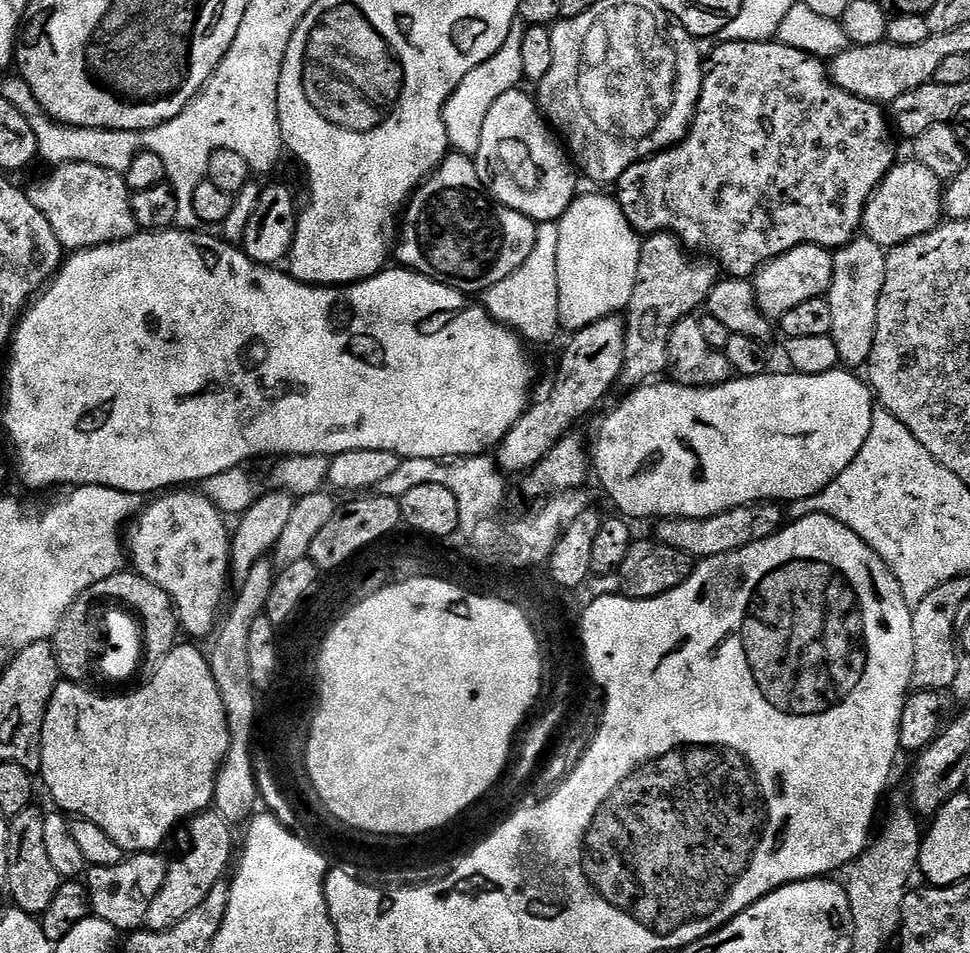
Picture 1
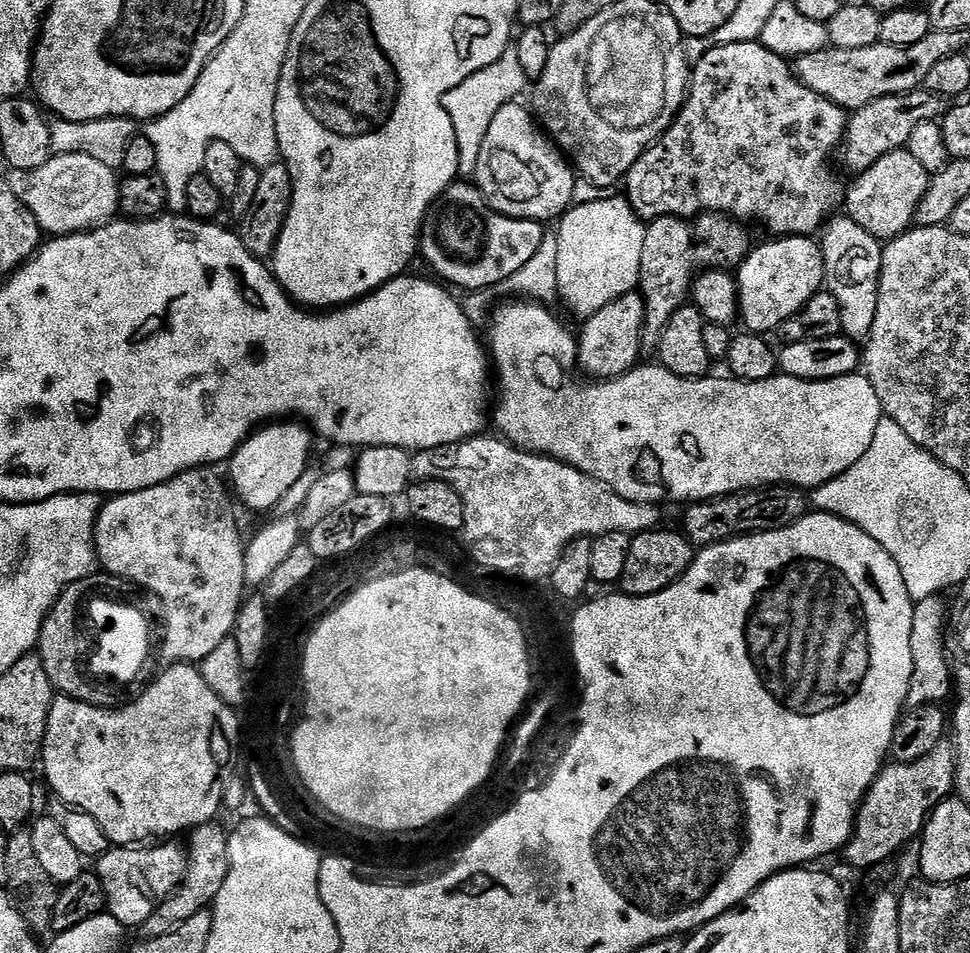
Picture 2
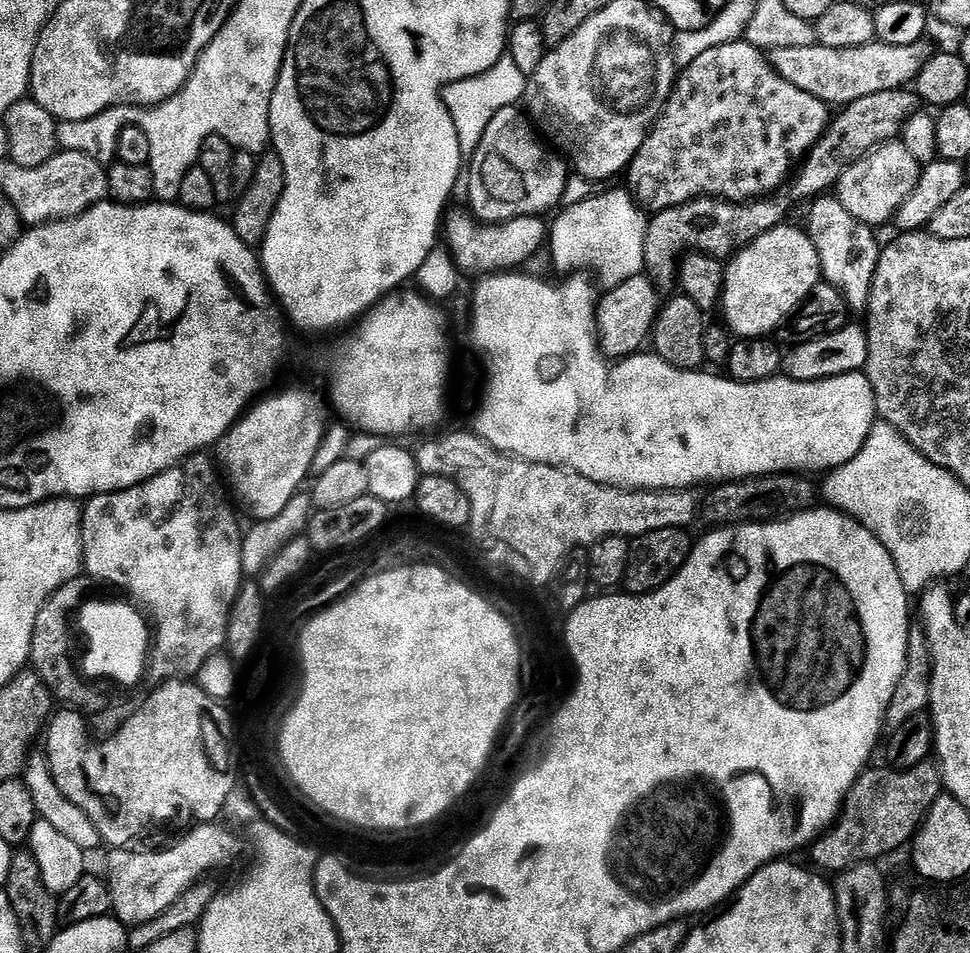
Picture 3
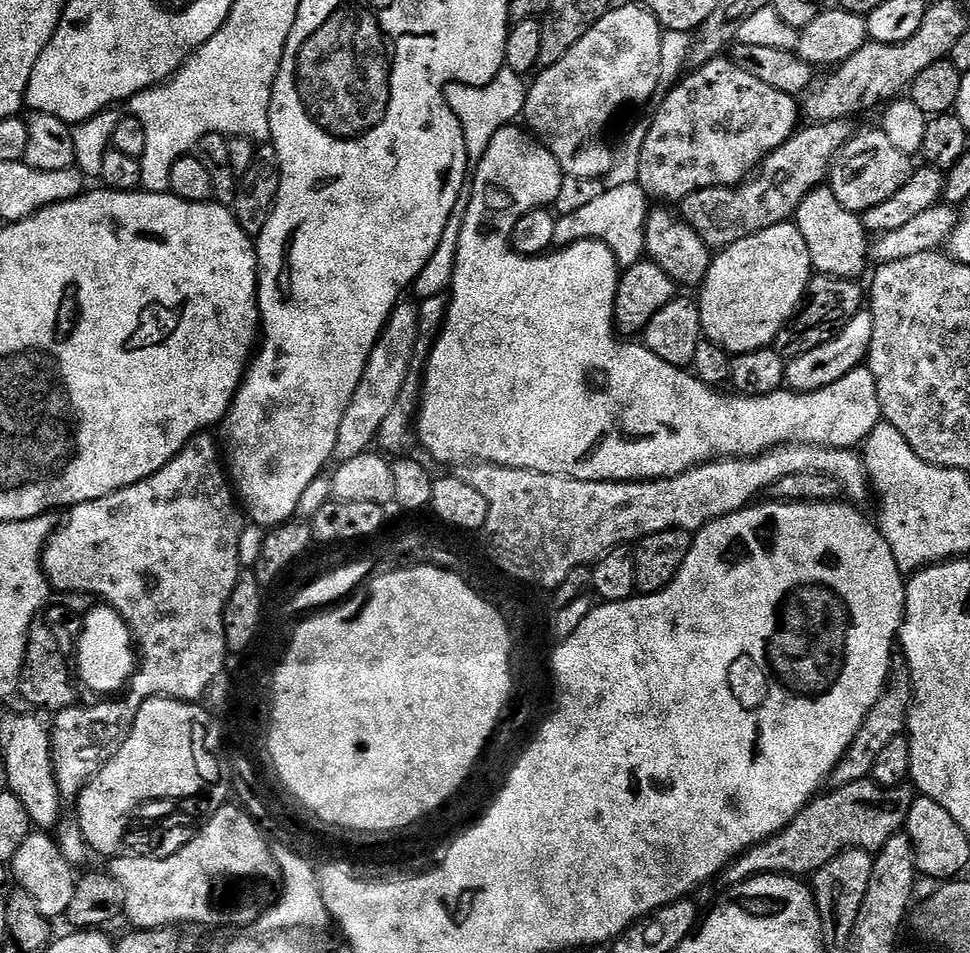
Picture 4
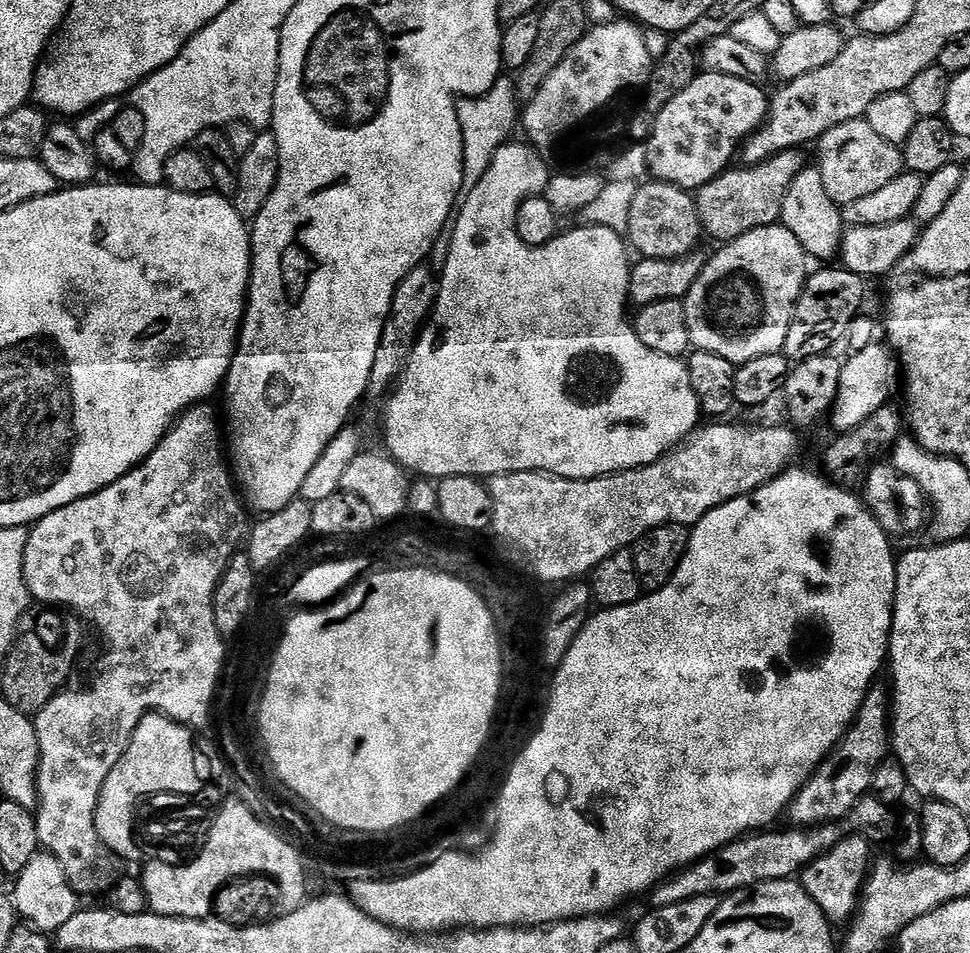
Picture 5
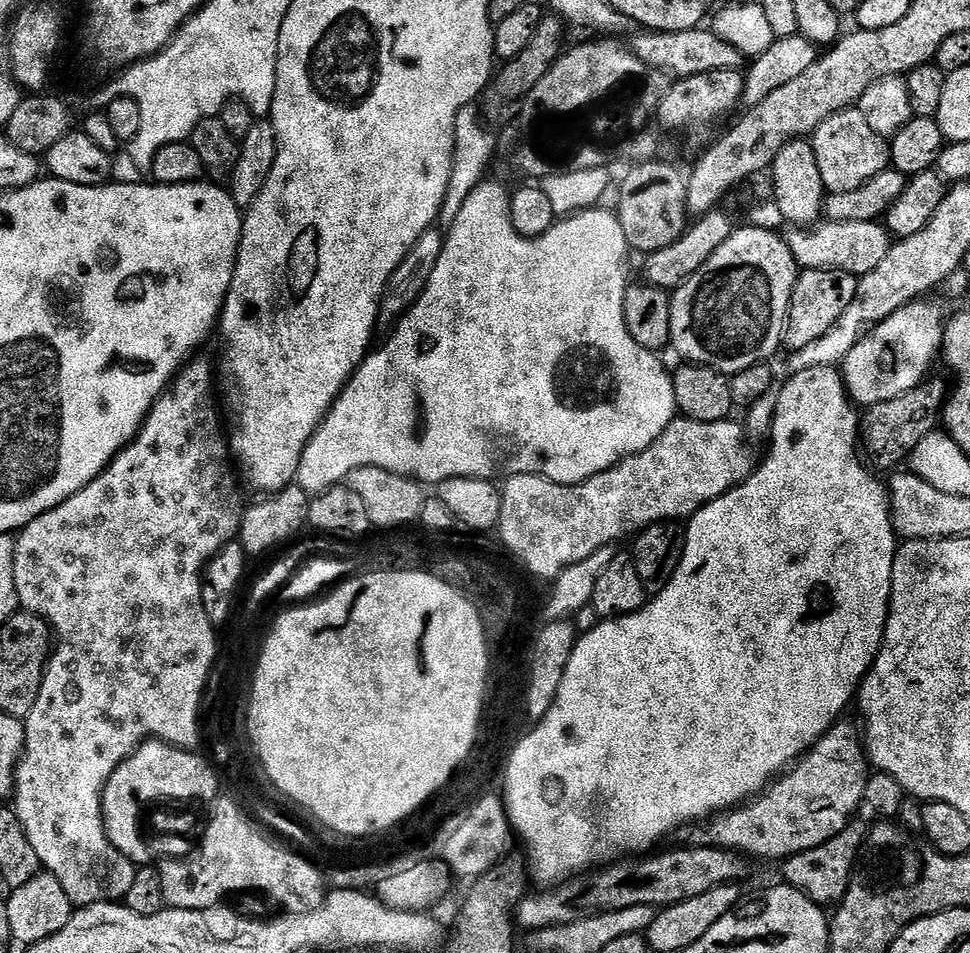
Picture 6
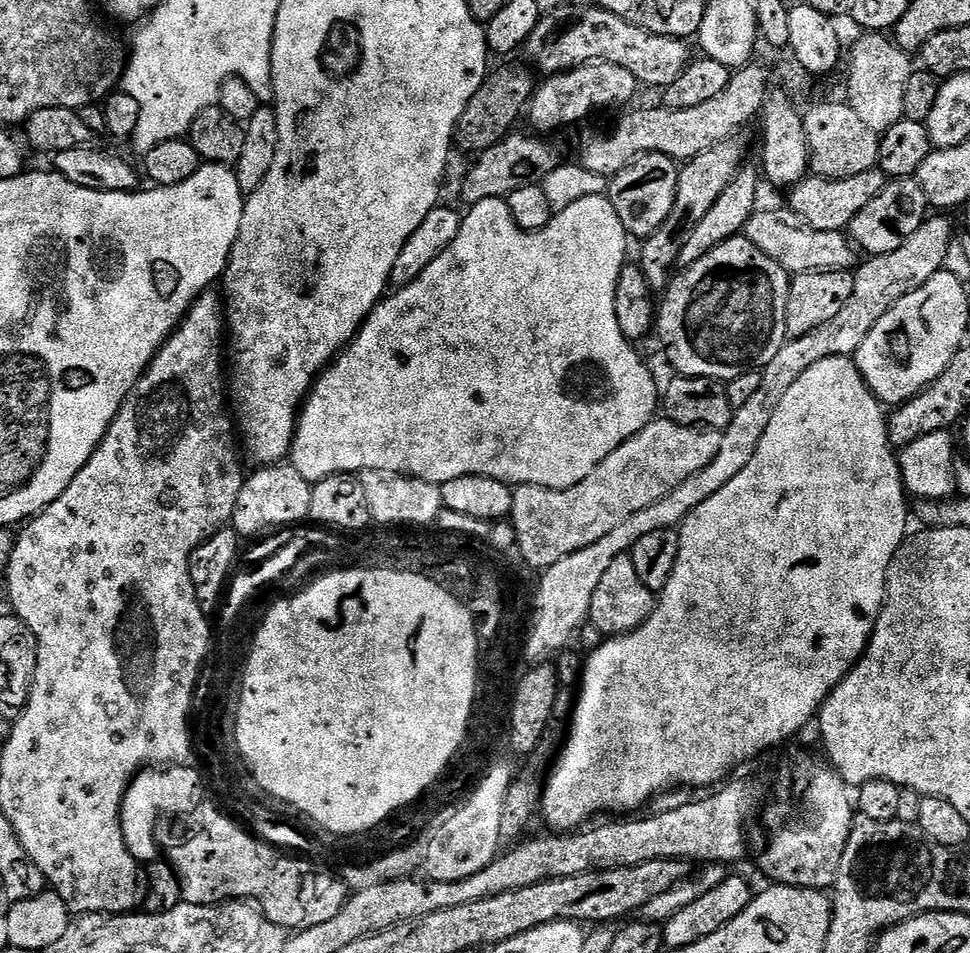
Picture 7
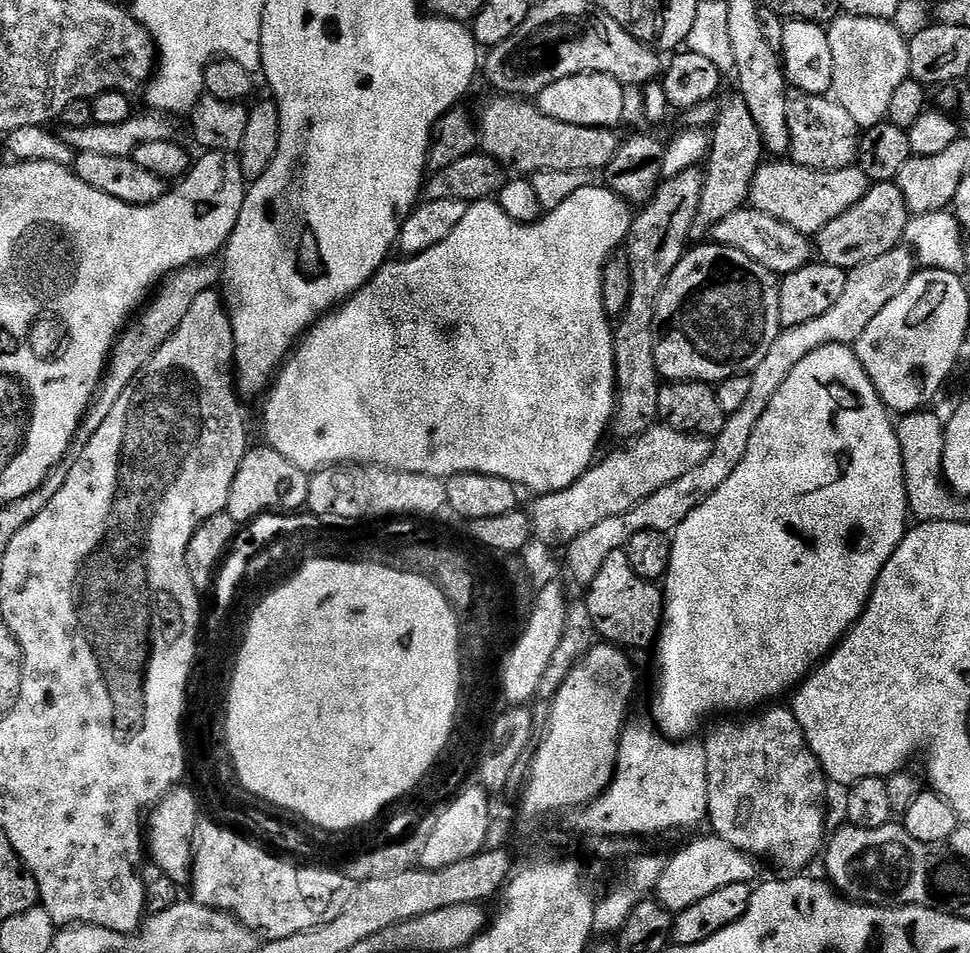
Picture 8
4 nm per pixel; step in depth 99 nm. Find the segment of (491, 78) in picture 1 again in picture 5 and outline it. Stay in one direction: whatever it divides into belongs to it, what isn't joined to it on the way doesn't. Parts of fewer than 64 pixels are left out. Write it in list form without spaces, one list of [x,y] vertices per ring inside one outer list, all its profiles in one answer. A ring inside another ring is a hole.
[[[501,78],[486,90],[486,94],[457,99],[456,113],[464,143],[464,192],[467,193],[482,182],[482,174],[486,174],[486,170],[490,170],[490,162],[494,162],[494,154],[513,139],[512,131],[515,128],[517,131],[522,116],[522,104],[515,83]]]

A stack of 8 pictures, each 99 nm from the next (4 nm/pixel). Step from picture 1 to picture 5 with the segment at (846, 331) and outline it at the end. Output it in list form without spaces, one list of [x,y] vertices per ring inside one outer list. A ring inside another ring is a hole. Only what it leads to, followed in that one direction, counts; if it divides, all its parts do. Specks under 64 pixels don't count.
[[[806,166],[800,171],[798,178],[790,182],[790,190],[786,190],[786,198],[782,202],[780,220],[790,230],[790,234],[798,238],[798,242],[813,261],[832,262],[837,259],[846,231],[844,214],[841,205],[835,204],[830,194],[826,194],[819,167]]]

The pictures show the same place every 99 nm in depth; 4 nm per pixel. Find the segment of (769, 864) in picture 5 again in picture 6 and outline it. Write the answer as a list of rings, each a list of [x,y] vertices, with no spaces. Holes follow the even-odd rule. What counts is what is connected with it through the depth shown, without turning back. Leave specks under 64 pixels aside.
[[[687,847],[672,848],[669,852],[660,850],[635,862],[616,862],[547,890],[533,891],[516,905],[515,923],[527,930],[535,930],[566,926],[575,920],[627,910],[629,906],[650,906],[657,910],[669,908],[678,902],[687,902],[689,898],[698,898],[698,894],[706,894],[706,890],[714,890],[714,886],[736,884],[748,872],[749,861],[735,852],[727,852],[725,848]]]

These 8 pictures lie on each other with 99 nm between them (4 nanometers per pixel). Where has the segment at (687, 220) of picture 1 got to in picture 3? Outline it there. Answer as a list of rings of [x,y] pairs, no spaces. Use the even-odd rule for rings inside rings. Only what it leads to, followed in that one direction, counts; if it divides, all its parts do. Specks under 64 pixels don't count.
[[[743,39],[735,40],[732,44],[714,46],[710,50],[706,50],[706,54],[701,54],[696,61],[690,62],[690,66],[683,68],[677,75],[676,83],[672,85],[672,93],[666,102],[666,106],[661,110],[660,117],[656,119],[651,132],[642,142],[638,154],[626,169],[626,177],[628,176],[629,184],[627,184],[627,187],[631,191],[632,199],[648,214],[670,210],[670,206],[682,206],[686,202],[697,198],[719,198],[733,202],[747,202],[763,198],[775,193],[783,185],[780,183],[784,179],[786,179],[785,181],[789,179],[794,165],[803,161],[804,157],[808,155],[808,151],[821,140],[829,123],[829,105],[822,103],[818,98],[814,98],[814,94],[806,94],[804,90],[798,90],[796,86],[790,86],[790,82],[786,82],[773,71],[771,65],[766,61],[765,53],[761,49],[745,42]]]

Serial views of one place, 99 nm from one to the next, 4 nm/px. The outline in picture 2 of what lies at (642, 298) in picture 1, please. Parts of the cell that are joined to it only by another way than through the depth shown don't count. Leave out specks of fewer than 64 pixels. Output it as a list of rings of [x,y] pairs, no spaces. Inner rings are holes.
[[[722,212],[698,216],[663,216],[645,227],[638,291],[644,297],[644,344],[655,345],[672,315],[685,307],[692,282],[705,270],[732,270],[754,247],[752,236],[741,221]]]

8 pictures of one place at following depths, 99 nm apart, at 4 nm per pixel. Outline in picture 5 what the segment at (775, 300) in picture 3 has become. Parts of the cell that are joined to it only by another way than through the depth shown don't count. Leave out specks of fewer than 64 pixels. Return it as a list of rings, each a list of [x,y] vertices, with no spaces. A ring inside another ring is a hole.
[[[780,222],[750,230],[736,240],[727,241],[721,248],[724,248],[721,252],[707,257],[702,274],[698,274],[698,282],[690,286],[682,301],[686,310],[686,326],[690,326],[692,348],[697,352],[718,354],[737,366],[766,354],[783,353],[796,303],[810,275],[808,253],[798,238],[794,238],[794,234],[790,234],[790,230]]]

